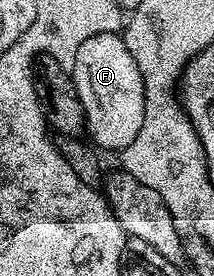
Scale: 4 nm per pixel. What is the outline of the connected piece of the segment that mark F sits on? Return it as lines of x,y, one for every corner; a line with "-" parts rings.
100,33
83,39
71,72
75,91
79,91
83,103
85,127
92,144
101,151
125,150
131,139
139,135
139,127
143,127
145,100
143,75
139,75
139,67
135,67
135,59
131,59
131,51
127,51
124,36
121,33

